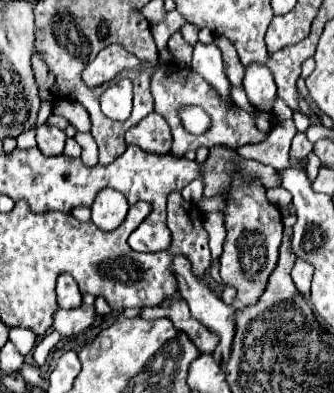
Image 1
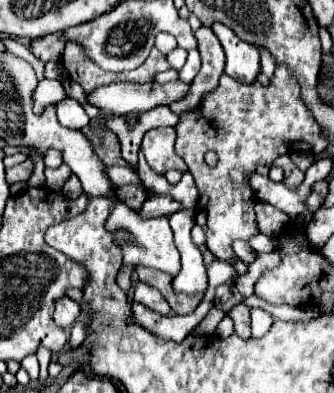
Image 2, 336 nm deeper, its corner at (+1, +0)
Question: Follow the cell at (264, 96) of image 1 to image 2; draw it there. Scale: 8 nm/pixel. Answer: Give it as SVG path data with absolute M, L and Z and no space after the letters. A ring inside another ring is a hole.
M213 22L211 30L225 50L225 74L237 78L239 82L253 82L259 74L259 50L253 44L241 40L225 24Z

